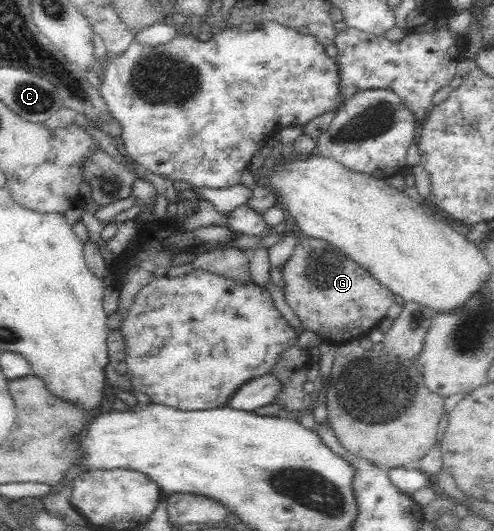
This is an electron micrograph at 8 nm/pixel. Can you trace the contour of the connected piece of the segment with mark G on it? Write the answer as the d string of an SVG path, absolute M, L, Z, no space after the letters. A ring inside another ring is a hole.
M302 237L280 272L286 283L286 304L298 316L305 330L317 333L322 340L328 342L348 342L365 336L388 316L389 308L394 303L394 295L388 288L378 283L363 266L351 261L342 250L324 239Z

